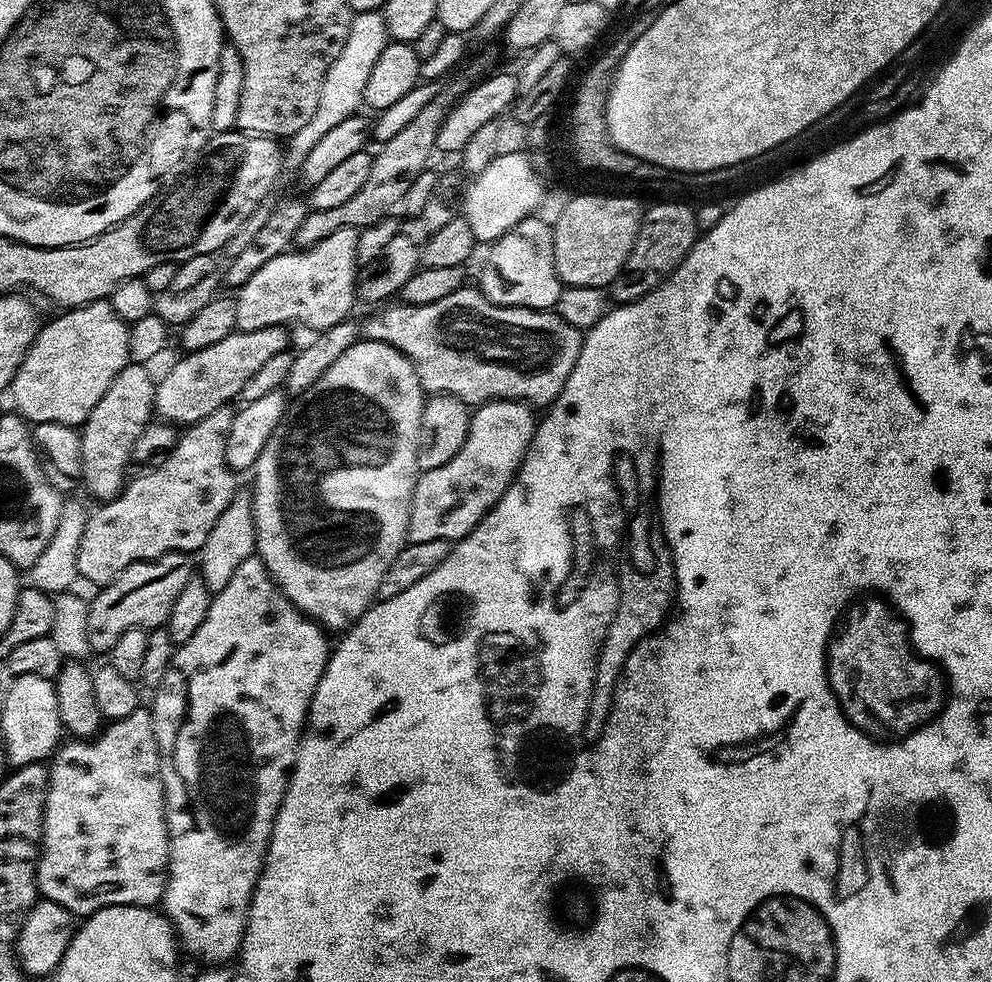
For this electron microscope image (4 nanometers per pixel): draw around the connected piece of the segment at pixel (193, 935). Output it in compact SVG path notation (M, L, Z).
M253 554L234 570L234 578L226 582L220 592L215 593L210 606L210 614L206 614L206 622L198 626L194 638L179 645L173 651L170 670L166 670L166 678L162 678L160 687L155 689L156 696L150 703L154 734L160 751L160 777L164 783L164 817L168 823L168 880L164 883L164 899L162 912L167 923L171 924L177 941L192 956L204 962L228 962L240 951L240 943L244 941L244 926L248 923L248 906L252 902L252 893L256 890L256 880L264 867L264 858L268 855L268 839L272 836L272 827L280 804L284 800L284 790L288 787L288 777L292 765L296 762L296 750L300 747L300 738L304 731L304 721L308 718L308 707L312 701L314 690L322 678L324 668L328 665L330 643L325 629L315 620L297 612L281 592L276 581L268 572L267 565L259 555Z

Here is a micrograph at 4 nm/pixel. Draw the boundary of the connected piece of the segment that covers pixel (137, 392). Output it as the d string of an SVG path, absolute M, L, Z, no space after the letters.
M129 362L116 375L114 382L110 382L106 394L102 394L102 402L94 406L94 410L82 425L82 484L97 496L97 501L114 500L124 491L126 477L129 475L128 464L133 463L132 448L142 430L149 427L153 419L157 381L154 376L152 380L148 370L145 365Z

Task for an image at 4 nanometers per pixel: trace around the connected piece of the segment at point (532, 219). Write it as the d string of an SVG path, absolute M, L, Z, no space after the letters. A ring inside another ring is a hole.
M533 214L522 222L510 226L506 234L487 245L484 265L480 268L480 292L490 302L507 308L533 308L539 312L555 309L560 297L561 282L554 266L554 246L558 236L540 217Z

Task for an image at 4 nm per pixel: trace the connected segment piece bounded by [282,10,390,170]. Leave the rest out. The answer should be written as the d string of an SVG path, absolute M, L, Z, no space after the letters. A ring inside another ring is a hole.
M383 11L357 12L353 15L346 42L338 58L334 58L334 62L326 70L326 78L322 82L322 94L318 94L318 110L314 110L314 118L310 118L310 122L306 122L306 126L302 126L302 130L298 130L287 141L288 152L286 148L282 156L285 169L300 170L303 160L310 150L314 149L320 138L325 137L334 126L338 125L338 122L343 122L361 111L366 81L374 70L374 62L378 62L378 57L382 55L382 50L389 42L390 37L386 30Z

